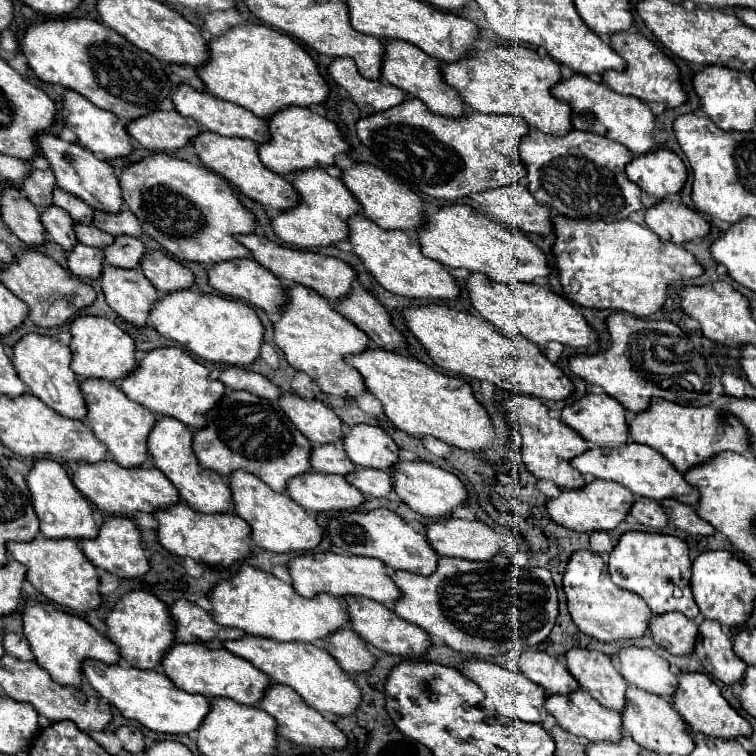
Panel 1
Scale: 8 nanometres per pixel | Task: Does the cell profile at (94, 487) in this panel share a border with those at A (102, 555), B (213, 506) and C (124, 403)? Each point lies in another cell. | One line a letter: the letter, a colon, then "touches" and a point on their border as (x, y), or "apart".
A: touches (123, 516)
B: touches (168, 479)
C: touches (125, 466)

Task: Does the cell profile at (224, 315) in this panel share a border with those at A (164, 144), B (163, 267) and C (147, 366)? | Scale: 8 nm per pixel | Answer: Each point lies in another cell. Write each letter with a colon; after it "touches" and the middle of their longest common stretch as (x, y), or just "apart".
A: apart
B: touches (177, 289)
C: touches (189, 353)

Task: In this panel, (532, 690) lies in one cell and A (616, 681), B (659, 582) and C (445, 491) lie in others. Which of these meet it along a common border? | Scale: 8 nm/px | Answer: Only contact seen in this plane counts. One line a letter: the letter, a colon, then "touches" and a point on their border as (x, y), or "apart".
A: apart
B: apart
C: apart

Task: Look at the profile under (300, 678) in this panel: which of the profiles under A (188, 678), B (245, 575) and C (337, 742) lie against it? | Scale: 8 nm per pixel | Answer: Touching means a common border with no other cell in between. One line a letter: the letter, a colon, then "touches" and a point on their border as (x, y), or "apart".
A: touches (249, 662)
B: touches (282, 641)
C: touches (301, 697)

